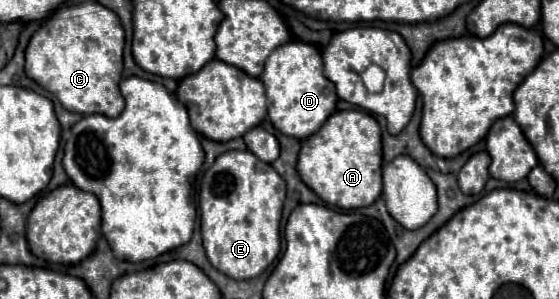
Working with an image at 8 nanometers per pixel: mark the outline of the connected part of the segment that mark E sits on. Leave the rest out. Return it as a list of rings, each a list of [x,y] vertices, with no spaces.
[[[231,150],[217,156],[215,164],[201,178],[199,210],[201,210],[201,234],[209,262],[223,274],[235,280],[249,280],[265,272],[281,252],[281,214],[285,202],[285,180],[273,170],[271,164],[261,162],[251,152]]]

